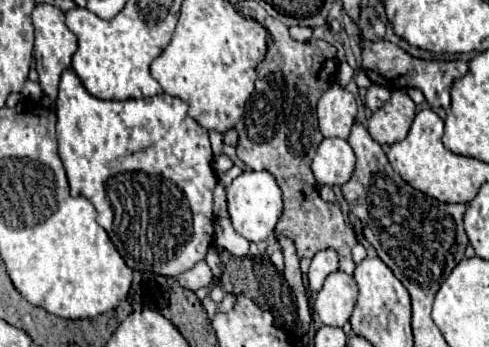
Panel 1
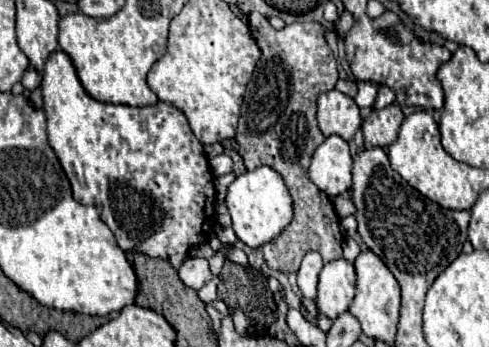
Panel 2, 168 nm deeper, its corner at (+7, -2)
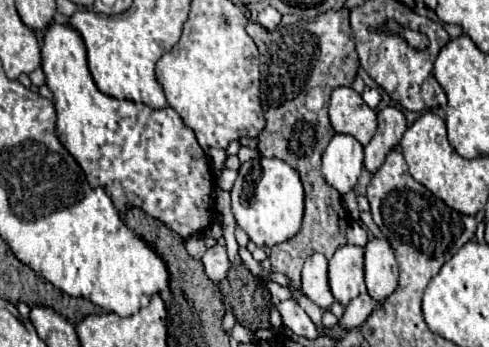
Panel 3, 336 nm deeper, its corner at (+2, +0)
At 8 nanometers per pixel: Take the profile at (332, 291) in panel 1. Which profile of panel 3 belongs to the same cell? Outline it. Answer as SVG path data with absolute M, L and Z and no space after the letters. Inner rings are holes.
M342 245L332 255L330 263L330 289L342 305L350 303L354 297L366 289L364 285L364 247L358 245Z

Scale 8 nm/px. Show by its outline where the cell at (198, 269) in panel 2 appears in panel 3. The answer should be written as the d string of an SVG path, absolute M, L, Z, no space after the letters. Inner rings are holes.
M214 245L210 247L204 257L202 257L202 263L204 263L204 269L206 269L206 275L214 281L214 283L220 283L228 269L230 269L230 261L228 261L228 255L226 255L226 247L224 245Z

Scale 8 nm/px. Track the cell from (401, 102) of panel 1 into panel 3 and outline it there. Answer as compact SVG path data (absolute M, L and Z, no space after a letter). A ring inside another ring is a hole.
M384 107L378 111L378 129L372 141L364 147L364 167L374 173L382 167L386 155L398 147L404 131L408 129L406 117L398 107Z

